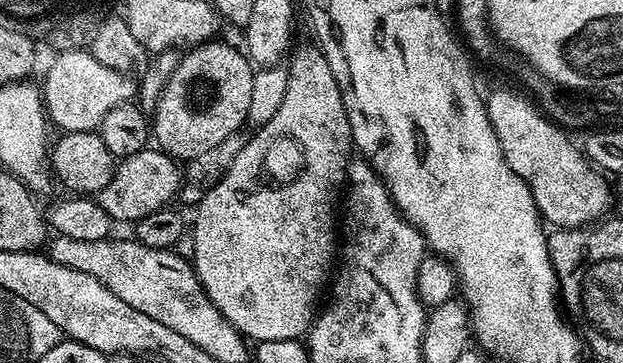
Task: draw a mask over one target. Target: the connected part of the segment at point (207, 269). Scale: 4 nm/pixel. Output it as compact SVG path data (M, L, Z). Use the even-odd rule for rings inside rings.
M314 42L303 43L290 52L289 62L286 64L287 84L285 85L285 98L281 101L277 113L269 117L265 126L254 132L252 139L244 142L241 153L233 161L227 172L199 198L195 211L195 259L193 266L198 274L208 297L226 319L244 335L248 340L259 342L261 340L291 340L302 338L311 328L319 304L321 291L333 271L333 264L337 259L337 215L335 219L335 206L340 206L341 192L347 182L347 169L349 160L353 155L351 142L351 126L349 117L345 113L345 105L341 97L341 89L337 85L337 77L333 77L333 69L329 69L329 61Z

